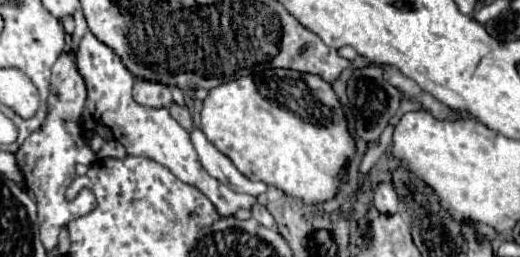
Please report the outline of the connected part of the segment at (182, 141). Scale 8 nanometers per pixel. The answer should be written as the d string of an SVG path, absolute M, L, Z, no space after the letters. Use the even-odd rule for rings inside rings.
M87 31L79 43L77 55L77 69L85 81L87 87L87 97L91 101L95 101L95 119L97 123L107 125L115 139L127 149L129 155L141 155L147 159L153 159L161 165L165 165L177 179L181 179L183 183L195 185L199 191L203 191L213 205L217 207L217 211L227 217L233 215L237 209L245 207L251 209L255 203L253 195L245 195L245 193L235 193L231 191L227 185L221 185L215 177L211 177L203 165L199 163L199 157L193 149L191 137L189 133L169 115L167 109L145 109L143 105L137 105L131 97L131 89L133 89L133 75L125 69L125 65L121 65L121 59L101 41L97 41L97 37L93 37L91 31Z

